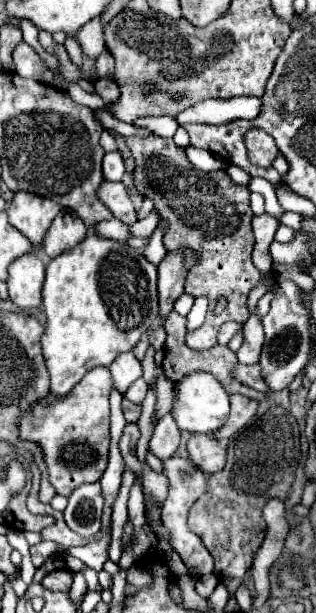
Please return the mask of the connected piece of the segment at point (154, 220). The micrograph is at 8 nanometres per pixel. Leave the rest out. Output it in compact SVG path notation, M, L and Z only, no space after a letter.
M152 210L150 216L146 216L144 220L134 222L134 224L130 226L130 234L136 236L136 238L148 238L148 236L154 232L154 228L158 226L158 220L160 220L160 218L158 218L158 212Z

